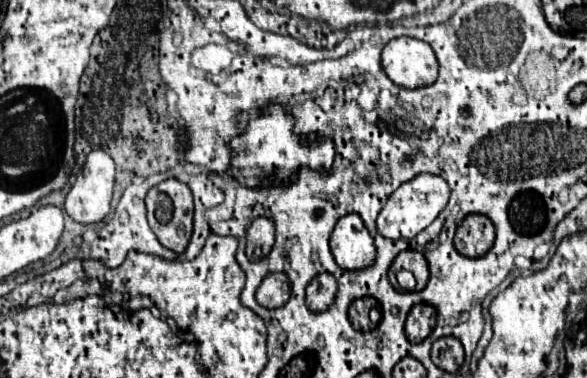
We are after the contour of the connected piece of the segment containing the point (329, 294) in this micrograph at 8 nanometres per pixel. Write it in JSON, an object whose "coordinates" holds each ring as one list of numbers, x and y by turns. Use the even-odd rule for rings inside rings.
{"coordinates":[[318,273,306,289,306,305,312,311,326,311,336,297,338,283,330,273]]}

